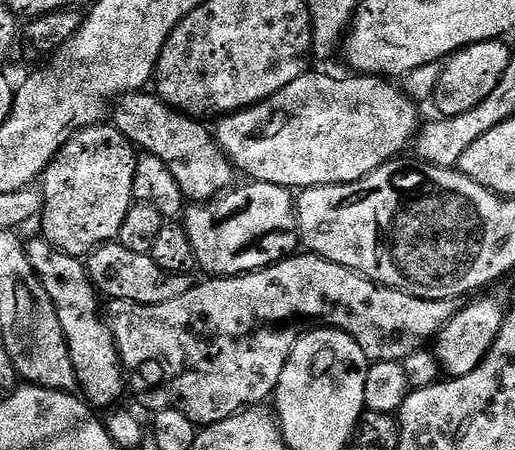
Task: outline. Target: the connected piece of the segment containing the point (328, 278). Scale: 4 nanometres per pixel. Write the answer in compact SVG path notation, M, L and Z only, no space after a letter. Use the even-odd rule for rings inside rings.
M297 253L289 255L281 263L275 263L261 271L255 271L249 275L230 275L227 277L208 277L203 280L205 283L197 282L182 297L174 297L174 301L162 301L161 303L135 303L125 299L113 299L106 307L106 322L112 331L116 342L116 348L120 354L120 362L124 365L127 382L130 384L130 391L136 394L136 399L150 413L157 413L162 410L177 410L184 413L186 417L193 420L197 425L211 425L218 421L226 421L234 417L240 411L259 408L261 405L273 398L276 394L276 386L282 377L282 369L286 369L286 361L299 341L301 335L309 329L319 325L324 329L344 331L366 353L370 361L377 363L399 363L414 352L421 350L427 341L435 340L442 328L456 316L458 307L451 299L423 299L407 295L404 291L396 291L392 287L384 287L380 283L373 283L372 280L359 275L357 271L346 269L342 265L334 265L334 261L326 261L322 257L311 253Z

